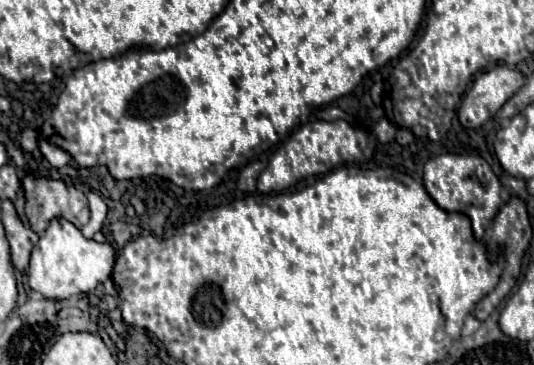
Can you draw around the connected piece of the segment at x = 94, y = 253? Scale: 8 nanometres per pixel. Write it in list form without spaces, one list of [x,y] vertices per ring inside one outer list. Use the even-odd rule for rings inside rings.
[[[54,219],[46,233],[40,237],[38,245],[32,249],[28,285],[32,291],[40,293],[44,299],[62,301],[78,293],[92,291],[98,283],[112,275],[114,247],[110,243],[96,243],[86,239],[80,229],[76,229],[66,219]]]

